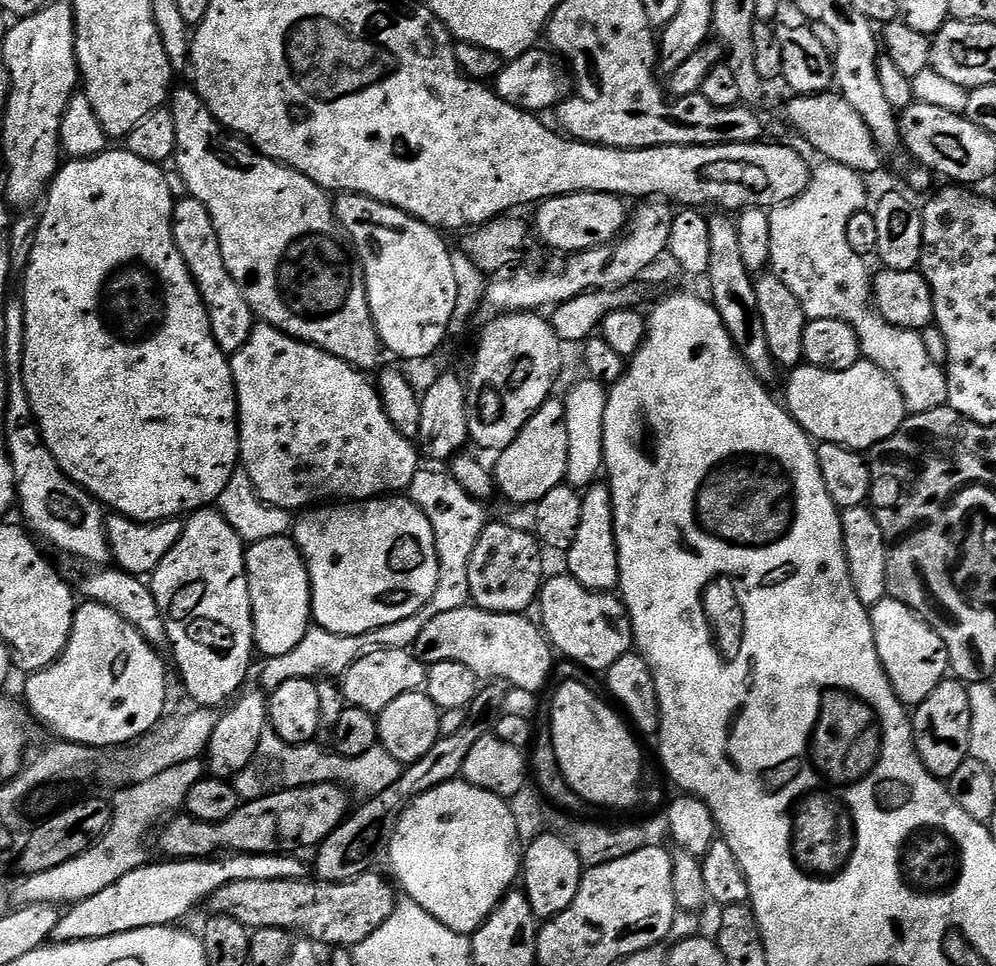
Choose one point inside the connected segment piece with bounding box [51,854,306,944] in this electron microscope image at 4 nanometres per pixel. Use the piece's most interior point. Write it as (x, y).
(156, 894)

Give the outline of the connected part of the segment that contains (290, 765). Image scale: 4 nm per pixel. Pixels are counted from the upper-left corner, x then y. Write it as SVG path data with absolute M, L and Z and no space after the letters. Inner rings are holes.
M267 724L262 728L262 734L260 736L259 748L257 755L259 759L264 759L268 762L274 762L270 768L274 772L278 772L280 778L280 784L287 788L300 788L306 785L314 784L328 784L337 783L343 787L349 789L356 789L362 794L361 797L371 798L381 793L382 790L386 790L387 787L392 786L394 782L401 777L404 766L397 762L396 759L379 744L372 747L365 754L360 754L357 758L346 758L345 756L338 755L333 752L323 752L321 745L317 743L310 744L297 744L297 745L285 745L284 740L278 738L277 732L273 730L272 726Z

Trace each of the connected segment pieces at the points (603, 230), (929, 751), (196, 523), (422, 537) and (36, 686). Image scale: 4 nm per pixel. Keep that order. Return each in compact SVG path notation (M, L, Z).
M571 192L565 196L552 196L543 201L535 209L536 224L534 232L548 248L557 248L560 254L571 254L574 252L585 252L591 248L597 248L603 244L611 244L625 231L626 225L630 220L629 209L624 209L625 201L619 196L611 196L605 192Z
M945 678L938 686L934 686L934 694L930 694L926 702L915 705L910 719L912 737L926 770L930 770L930 774L934 774L939 780L947 781L954 774L954 770L958 770L958 766L962 766L962 762L969 759L972 715L968 685L962 680Z
M212 506L201 508L184 520L179 542L170 554L166 554L166 558L162 558L150 576L150 587L158 602L160 616L164 619L170 653L176 659L180 680L193 700L191 703L201 708L219 709L220 704L227 705L245 687L244 679L252 664L255 626L252 624L245 551L246 542L236 533L234 526L226 522L220 511Z
M392 494L387 498L373 498L361 500L359 502L336 502L331 506L316 506L311 510L305 511L304 516L295 521L292 526L290 536L300 549L304 557L306 567L309 572L309 582L312 586L312 615L315 627L325 628L334 634L343 636L361 636L370 630L378 630L382 626L390 626L418 614L434 598L434 589L438 586L438 554L436 553L436 539L432 523L422 514L418 505L412 503L411 499L405 498L400 494Z
M84 602L77 607L76 613L74 614L72 633L68 639L66 650L60 655L60 659L55 660L48 668L44 668L40 672L33 672L25 679L28 681L24 684L24 696L22 695L22 700L29 713L31 713L37 721L40 719L41 722L56 735L56 738L59 738L61 741L93 750L116 747L116 749L119 749L121 746L131 745L133 742L139 740L141 736L145 736L147 732L152 731L165 715L164 703L168 700L168 672L164 669L164 660L160 656L163 655L161 655L157 649L153 648L152 645L148 644L146 638L142 638L142 634L138 634L138 630L134 630L134 626L130 626L130 622L126 622L126 618L114 614L114 610L110 610L101 604Z

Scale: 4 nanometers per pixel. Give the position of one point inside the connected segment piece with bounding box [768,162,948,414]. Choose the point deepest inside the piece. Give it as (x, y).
(808, 247)

